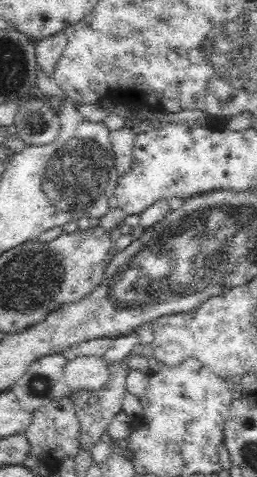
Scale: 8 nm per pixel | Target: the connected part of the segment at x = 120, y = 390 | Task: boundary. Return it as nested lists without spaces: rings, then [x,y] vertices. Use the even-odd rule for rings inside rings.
[[[140,343],[135,344],[133,350],[125,357],[122,357],[122,359],[107,364],[108,381],[106,381],[106,385],[102,385],[100,389],[92,391],[71,391],[69,397],[72,399],[77,417],[81,424],[81,448],[91,450],[94,445],[96,445],[96,442],[101,440],[104,432],[114,417],[122,411],[123,400],[127,391],[126,377],[128,377],[128,374],[131,371],[128,361],[130,361],[134,355],[143,355],[142,345]]]

